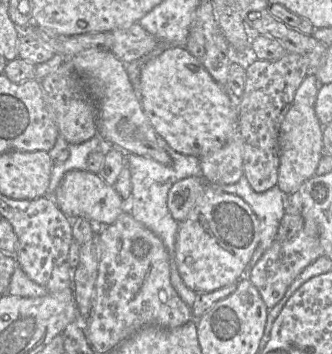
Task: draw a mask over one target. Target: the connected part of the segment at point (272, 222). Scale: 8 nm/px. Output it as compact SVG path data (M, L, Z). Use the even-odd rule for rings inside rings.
M245 174L234 184L213 185L221 191L241 197L253 210L259 220L260 240L245 268L243 277L249 273L259 258L267 251L276 239L278 228L286 213L286 196L278 185L265 192L255 192L250 186Z

